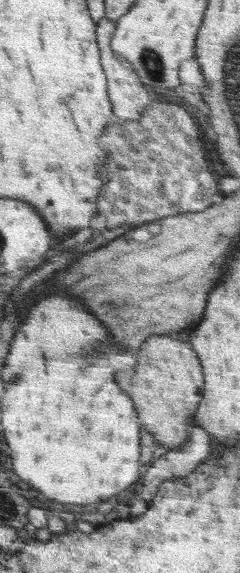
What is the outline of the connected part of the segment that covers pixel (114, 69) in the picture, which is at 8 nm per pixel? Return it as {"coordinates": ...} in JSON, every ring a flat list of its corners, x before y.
{"coordinates":[[106,17,97,22,97,43,101,50,103,68,108,80,108,90,115,114,116,122,127,122,128,120,139,120,142,110,151,101,152,94,144,84,141,84,139,77,134,73,132,66,126,60,119,60,110,47,116,21,107,20]]}

